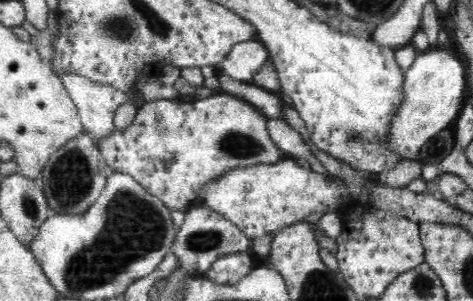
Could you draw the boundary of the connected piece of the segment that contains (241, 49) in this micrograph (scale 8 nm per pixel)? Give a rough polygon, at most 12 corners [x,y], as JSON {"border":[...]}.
{"border":[[260,40],[235,44],[217,68],[248,84],[268,49]]}

